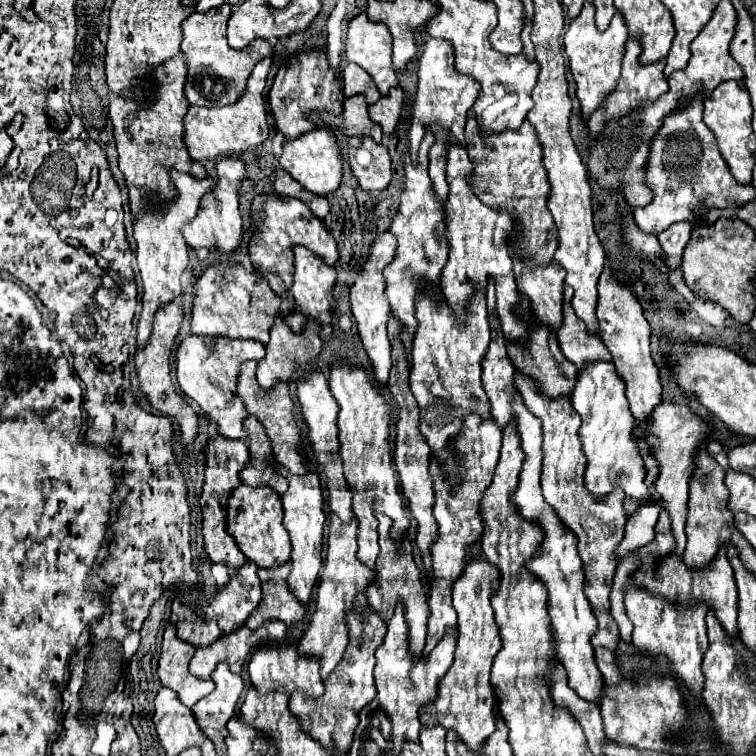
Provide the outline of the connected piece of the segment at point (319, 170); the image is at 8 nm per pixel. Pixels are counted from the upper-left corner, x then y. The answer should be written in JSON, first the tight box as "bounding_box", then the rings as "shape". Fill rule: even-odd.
{"bounding_box":[278,111,342,195],"shape":[[[310,111],[308,119],[316,121],[318,127],[314,127],[308,133],[298,135],[296,139],[284,141],[282,147],[282,155],[278,159],[278,163],[308,191],[316,193],[316,195],[328,195],[332,191],[336,191],[340,187],[342,181],[342,161],[340,161],[340,147],[336,145],[334,135],[324,127],[324,123],[320,121],[320,117]]]}

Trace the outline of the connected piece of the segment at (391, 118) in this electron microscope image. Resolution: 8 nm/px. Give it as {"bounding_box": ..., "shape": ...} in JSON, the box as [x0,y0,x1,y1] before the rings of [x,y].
{"bounding_box":[368,87,404,135],"shape":[[[392,87],[386,97],[380,97],[376,103],[368,105],[370,119],[382,127],[384,135],[392,135],[394,133],[396,123],[400,119],[400,111],[402,111],[402,99],[404,99],[402,89],[400,87]]]}

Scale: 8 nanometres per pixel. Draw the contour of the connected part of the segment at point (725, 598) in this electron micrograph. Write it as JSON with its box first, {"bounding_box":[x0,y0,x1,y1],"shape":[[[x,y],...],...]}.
{"bounding_box":[610,515,738,643],"shape":[[[659,515],[658,523],[656,523],[656,539],[652,543],[648,543],[646,547],[642,547],[640,551],[636,551],[634,555],[626,557],[620,561],[618,569],[616,569],[616,577],[614,577],[614,587],[610,593],[610,605],[612,605],[612,617],[620,627],[620,637],[631,643],[633,624],[628,619],[626,611],[624,611],[624,593],[632,587],[644,587],[648,591],[652,591],[654,595],[664,595],[668,601],[672,603],[690,603],[690,601],[706,601],[718,621],[724,625],[724,629],[736,637],[736,617],[738,617],[738,589],[736,589],[736,581],[734,581],[734,571],[730,561],[726,559],[726,547],[718,547],[716,557],[700,569],[692,569],[688,567],[680,555],[676,553],[676,541],[672,535],[672,525],[670,525],[669,515]]]}

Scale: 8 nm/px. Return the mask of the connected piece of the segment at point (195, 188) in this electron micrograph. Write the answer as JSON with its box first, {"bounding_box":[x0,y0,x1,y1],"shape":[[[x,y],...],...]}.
{"bounding_box":[134,171,214,351],"shape":[[[170,171],[170,177],[174,185],[178,187],[178,197],[170,205],[160,205],[154,209],[148,209],[142,217],[138,217],[134,225],[134,239],[136,239],[136,259],[138,269],[144,285],[142,295],[142,313],[138,321],[138,335],[136,335],[136,351],[144,349],[144,345],[150,339],[152,333],[152,319],[158,309],[172,303],[176,297],[180,297],[180,277],[188,265],[188,245],[182,239],[182,225],[188,223],[198,211],[200,199],[214,187],[214,179],[206,177],[202,181],[192,179],[192,175],[184,175],[180,171]]]}

